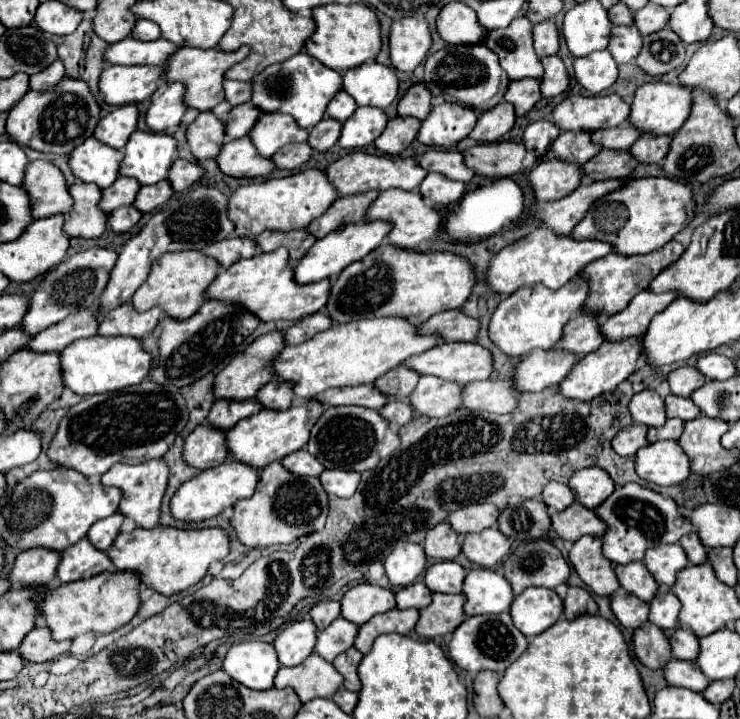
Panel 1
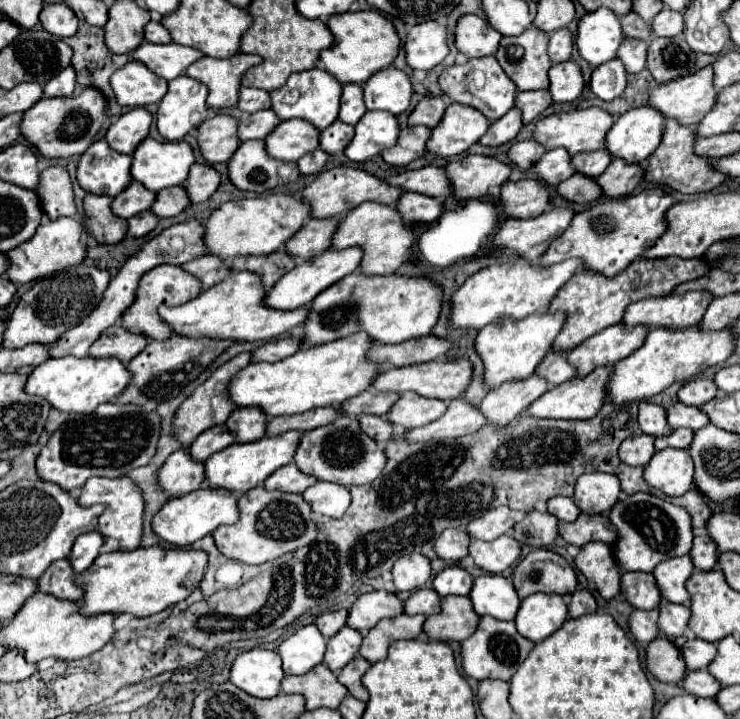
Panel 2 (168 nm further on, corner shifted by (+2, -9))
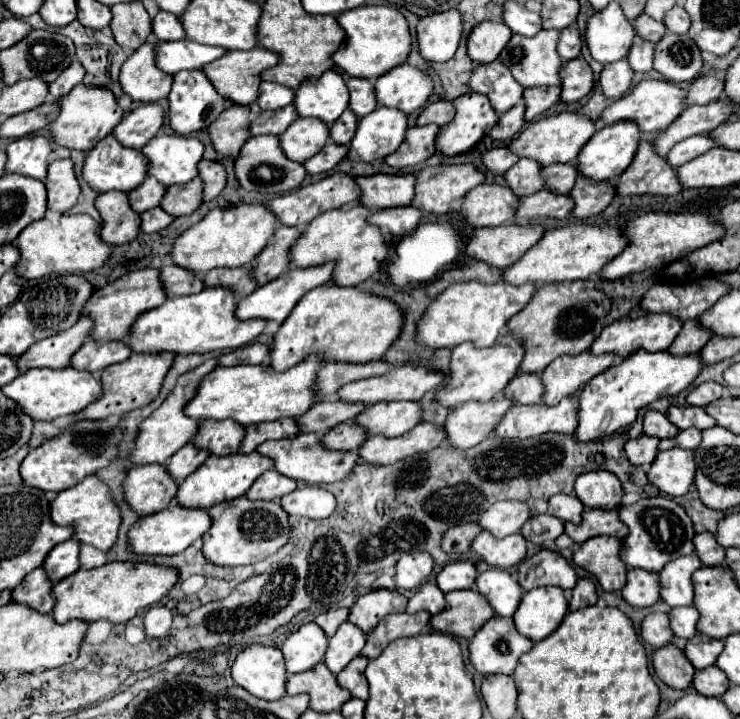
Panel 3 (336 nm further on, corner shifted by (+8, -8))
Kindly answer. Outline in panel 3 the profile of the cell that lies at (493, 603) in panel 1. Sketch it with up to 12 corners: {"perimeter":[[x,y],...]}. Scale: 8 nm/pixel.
{"perimeter":[[490,568],[476,590],[498,616],[510,618],[522,588],[506,570]]}

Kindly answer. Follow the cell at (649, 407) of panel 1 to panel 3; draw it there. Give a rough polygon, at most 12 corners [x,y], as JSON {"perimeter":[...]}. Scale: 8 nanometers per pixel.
{"perimeter":[[646,412],[644,434],[674,438],[678,428],[660,412]]}

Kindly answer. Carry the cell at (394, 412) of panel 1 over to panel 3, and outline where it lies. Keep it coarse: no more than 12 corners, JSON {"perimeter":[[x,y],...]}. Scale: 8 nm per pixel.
{"perimeter":[[342,422],[324,434],[328,448],[358,450],[368,432],[354,422]]}

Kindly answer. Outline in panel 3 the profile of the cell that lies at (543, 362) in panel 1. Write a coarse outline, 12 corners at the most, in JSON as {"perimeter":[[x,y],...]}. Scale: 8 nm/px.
{"perimeter":[[506,396],[466,402],[444,424],[448,442],[472,448],[512,406]]}

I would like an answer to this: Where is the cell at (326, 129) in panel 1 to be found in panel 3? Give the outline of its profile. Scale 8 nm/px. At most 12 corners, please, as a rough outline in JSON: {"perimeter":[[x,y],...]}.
{"perimeter":[[344,110],[330,124],[330,140],[348,146],[356,132],[356,116]]}

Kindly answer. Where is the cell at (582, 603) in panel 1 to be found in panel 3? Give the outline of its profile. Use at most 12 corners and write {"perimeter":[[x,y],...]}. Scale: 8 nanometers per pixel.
{"perimeter":[[582,578],[572,590],[568,610],[594,606],[596,586]]}

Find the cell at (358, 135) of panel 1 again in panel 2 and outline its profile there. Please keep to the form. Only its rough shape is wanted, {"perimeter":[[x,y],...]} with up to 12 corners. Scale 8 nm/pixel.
{"perimeter":[[368,111],[344,153],[368,161],[398,139],[396,115]]}

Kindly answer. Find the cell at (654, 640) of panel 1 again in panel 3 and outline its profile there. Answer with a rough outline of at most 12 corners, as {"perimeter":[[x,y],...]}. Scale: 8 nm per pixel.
{"perimeter":[[674,644],[654,652],[654,674],[666,686],[688,688],[696,672]]}

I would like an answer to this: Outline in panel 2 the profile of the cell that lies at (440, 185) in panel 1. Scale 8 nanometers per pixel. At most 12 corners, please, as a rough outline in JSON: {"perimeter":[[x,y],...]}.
{"perimeter":[[402,193],[394,209],[404,221],[434,223],[442,201]]}

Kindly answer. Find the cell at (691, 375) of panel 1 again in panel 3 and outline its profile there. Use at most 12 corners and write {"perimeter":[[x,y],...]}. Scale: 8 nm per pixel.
{"perimeter":[[704,382],[690,390],[686,402],[706,406],[722,396],[724,386]]}

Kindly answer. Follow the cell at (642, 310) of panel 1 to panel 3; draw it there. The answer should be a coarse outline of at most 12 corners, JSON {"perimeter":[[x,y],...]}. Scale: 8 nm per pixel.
{"perimeter":[[590,350],[542,372],[544,404],[558,404],[616,362]]}

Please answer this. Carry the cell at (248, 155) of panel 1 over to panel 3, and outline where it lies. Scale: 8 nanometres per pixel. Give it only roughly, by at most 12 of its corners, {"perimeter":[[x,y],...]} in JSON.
{"perimeter":[[252,136],[234,160],[242,188],[288,192],[306,170],[278,136]]}

